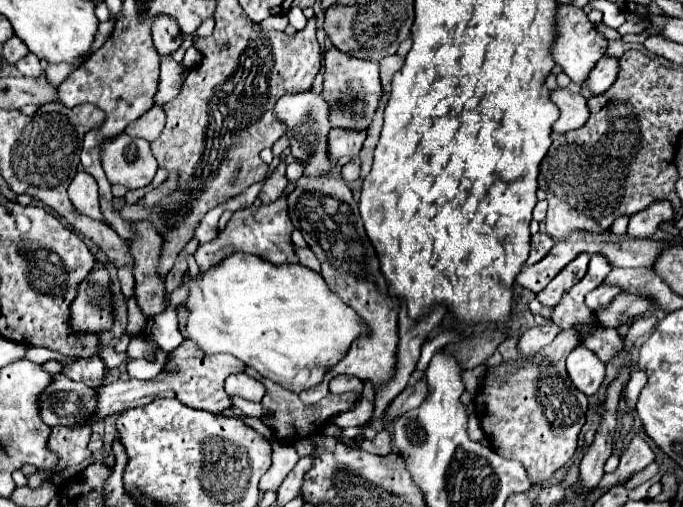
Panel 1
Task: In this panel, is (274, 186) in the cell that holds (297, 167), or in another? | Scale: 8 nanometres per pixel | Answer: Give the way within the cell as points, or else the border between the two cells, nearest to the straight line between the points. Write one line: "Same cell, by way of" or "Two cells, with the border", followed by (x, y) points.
Two cells, with the border (287, 165), (286, 177), (289, 182), (287, 187)

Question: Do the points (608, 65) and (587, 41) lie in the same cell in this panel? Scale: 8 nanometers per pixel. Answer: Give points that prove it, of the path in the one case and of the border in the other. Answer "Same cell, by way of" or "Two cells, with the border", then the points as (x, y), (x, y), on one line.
Two cells, with the border (593, 95), (593, 92), (589, 91), (587, 83), (590, 74), (592, 73), (592, 70), (596, 67), (596, 64), (606, 54)

